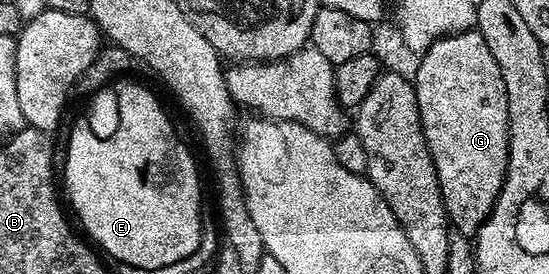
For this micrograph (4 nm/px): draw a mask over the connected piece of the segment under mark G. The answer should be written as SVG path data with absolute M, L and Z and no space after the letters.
M477 29L470 31L459 31L455 35L446 35L444 39L439 39L428 51L422 52L419 68L413 74L415 85L415 96L419 106L419 116L421 125L425 133L425 141L429 145L429 153L435 162L437 169L437 181L441 185L441 197L447 210L447 218L450 226L459 230L468 237L474 236L476 231L481 229L481 225L489 217L493 205L503 188L503 178L507 175L507 126L509 125L509 109L507 108L507 94L505 93L505 77L501 77L501 69L497 69L497 60L493 58L493 53L489 53L489 45L485 45L485 37Z

